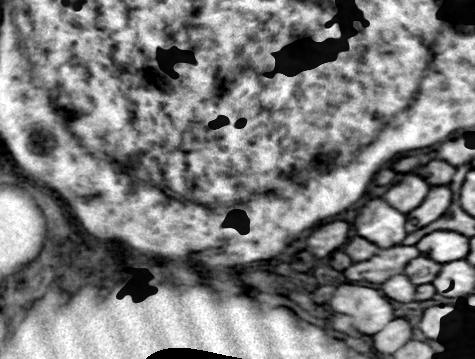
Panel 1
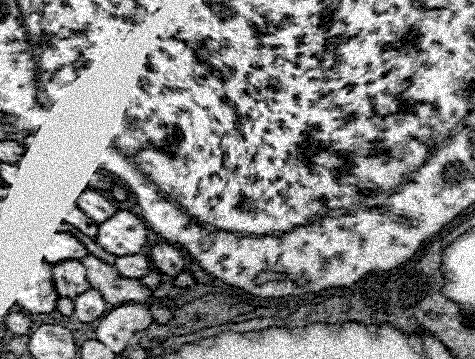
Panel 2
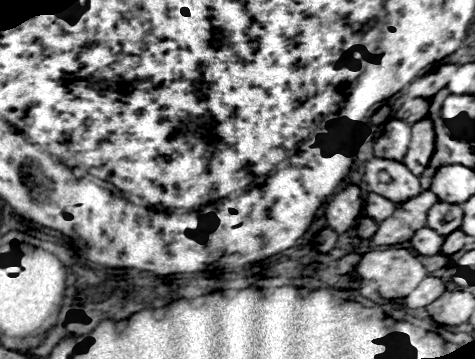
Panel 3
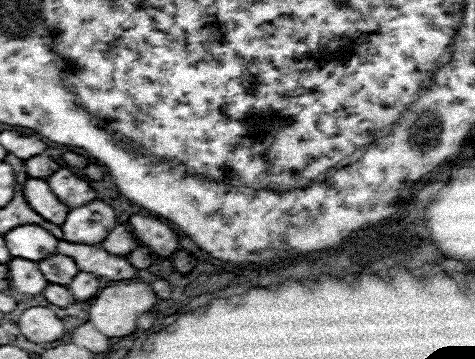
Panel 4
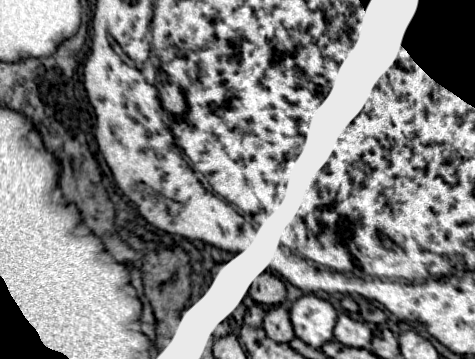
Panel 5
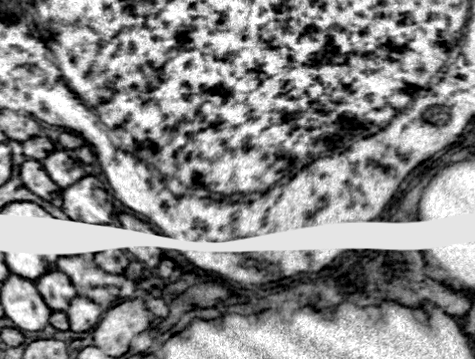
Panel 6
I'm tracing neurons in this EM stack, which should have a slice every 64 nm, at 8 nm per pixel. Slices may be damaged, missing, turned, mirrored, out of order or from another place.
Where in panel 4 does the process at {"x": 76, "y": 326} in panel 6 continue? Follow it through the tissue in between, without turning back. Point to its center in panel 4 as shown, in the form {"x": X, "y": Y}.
{"x": 85, "y": 285}

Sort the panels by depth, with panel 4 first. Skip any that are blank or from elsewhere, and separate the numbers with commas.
4, 3, 1, 6, 2, 5

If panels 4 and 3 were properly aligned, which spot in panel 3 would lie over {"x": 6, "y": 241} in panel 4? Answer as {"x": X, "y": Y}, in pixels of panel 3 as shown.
{"x": 474, "y": 176}

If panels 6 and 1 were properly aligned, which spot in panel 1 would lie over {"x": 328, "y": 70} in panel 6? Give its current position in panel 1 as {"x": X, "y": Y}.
{"x": 149, "y": 96}

